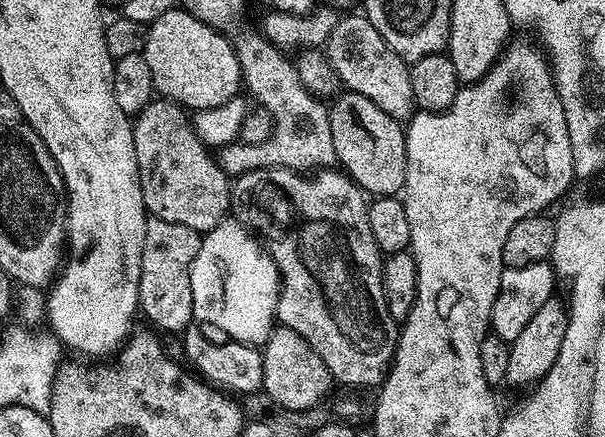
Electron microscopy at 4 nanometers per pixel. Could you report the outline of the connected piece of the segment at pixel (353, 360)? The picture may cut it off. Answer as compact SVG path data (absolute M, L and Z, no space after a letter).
M257 169L251 173L243 173L233 182L233 196L238 198L250 193L251 199L258 201L262 197L261 189L265 187L266 181L271 181L276 188L283 189L291 207L298 212L298 222L287 233L284 202L275 203L274 218L270 221L271 237L268 250L281 277L277 320L285 328L296 331L296 335L300 335L310 344L312 351L316 351L316 355L324 359L324 367L328 367L331 378L337 384L339 381L339 386L381 386L394 360L400 325L392 319L388 303L384 299L384 257L378 252L376 239L372 239L372 227L368 227L367 198L345 172L318 171L313 175L303 175L292 169Z

